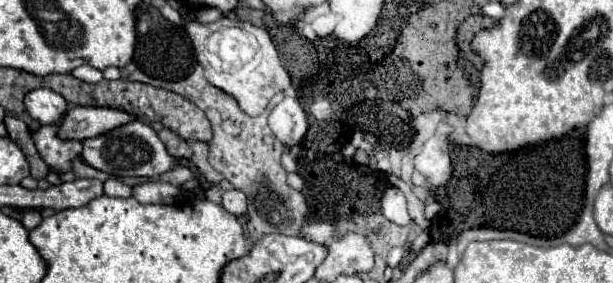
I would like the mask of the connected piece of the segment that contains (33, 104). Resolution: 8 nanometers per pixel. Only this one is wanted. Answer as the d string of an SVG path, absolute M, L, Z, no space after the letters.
M36 88L24 98L26 112L40 124L54 124L68 110L68 102L48 88Z

